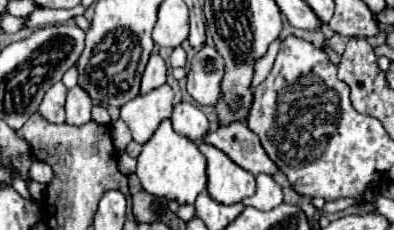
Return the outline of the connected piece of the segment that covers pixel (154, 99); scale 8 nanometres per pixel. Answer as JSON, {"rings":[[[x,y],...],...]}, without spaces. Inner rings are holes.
{"rings":[[[164,83],[160,89],[152,89],[150,93],[138,95],[128,101],[120,109],[120,117],[130,127],[132,139],[138,143],[146,143],[156,131],[156,127],[172,115],[172,105],[174,91],[168,83]]]}

